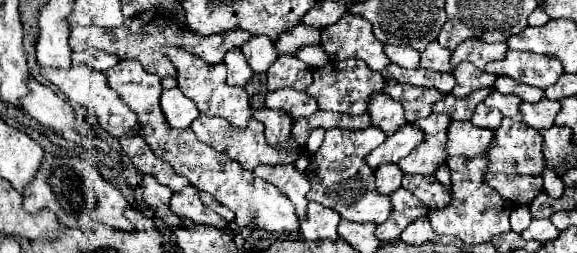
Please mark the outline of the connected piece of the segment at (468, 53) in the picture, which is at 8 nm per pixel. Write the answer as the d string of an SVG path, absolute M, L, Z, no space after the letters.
M466 40L466 44L458 44L458 48L452 52L450 66L456 68L462 60L468 60L474 66L478 66L480 70L484 70L484 66L488 62L502 60L506 56L506 50L508 50L508 46L504 42L482 44L482 40Z

